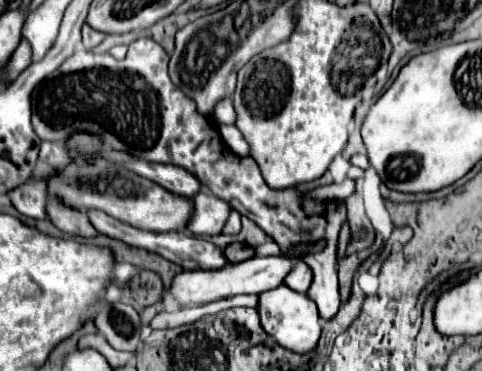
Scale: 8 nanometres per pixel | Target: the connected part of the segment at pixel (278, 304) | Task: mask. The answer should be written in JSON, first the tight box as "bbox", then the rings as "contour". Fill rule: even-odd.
{"bbox":[256,283,320,353],"contour":[[[282,283],[276,289],[260,293],[256,309],[258,309],[264,331],[272,335],[276,343],[280,343],[282,347],[296,351],[296,353],[308,353],[316,347],[318,337],[320,337],[320,315],[318,315],[316,303],[308,299],[308,295],[296,293]]]}

